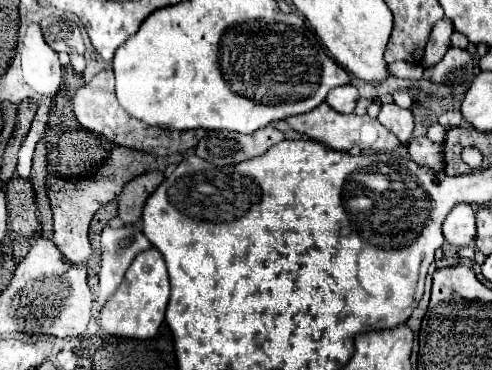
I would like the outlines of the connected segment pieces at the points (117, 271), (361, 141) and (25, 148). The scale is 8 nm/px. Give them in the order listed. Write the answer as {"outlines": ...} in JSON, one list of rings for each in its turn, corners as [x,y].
{"outlines":[[[[104,227],[102,231],[102,265],[100,265],[100,287],[98,303],[102,305],[110,295],[116,293],[118,285],[124,279],[124,273],[132,259],[150,247],[150,241],[142,231],[132,227],[112,229]]],[[[326,103],[318,105],[318,109],[312,109],[312,111],[306,113],[306,115],[290,117],[290,119],[286,119],[286,123],[288,123],[294,131],[304,133],[308,139],[320,141],[320,143],[324,143],[326,147],[336,149],[336,151],[350,151],[352,147],[380,151],[380,149],[396,149],[396,147],[400,145],[400,141],[398,141],[390,131],[386,131],[386,127],[380,125],[378,119],[372,119],[372,117],[368,117],[368,115],[358,117],[358,115],[354,115],[354,113],[350,113],[350,115],[346,115],[346,113],[336,113],[336,111],[330,109],[330,105],[326,105]]],[[[26,137],[24,143],[20,145],[20,151],[18,151],[18,165],[16,165],[16,171],[20,177],[28,177],[30,175],[30,167],[32,167],[32,153],[34,153],[34,145],[38,143],[40,137]]]]}

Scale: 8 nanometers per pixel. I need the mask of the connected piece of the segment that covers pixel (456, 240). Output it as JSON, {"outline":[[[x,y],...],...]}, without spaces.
{"outline":[[[456,205],[448,213],[448,217],[442,225],[442,231],[444,231],[446,243],[456,245],[456,247],[470,245],[474,241],[474,233],[476,233],[474,209],[470,205]]]}

